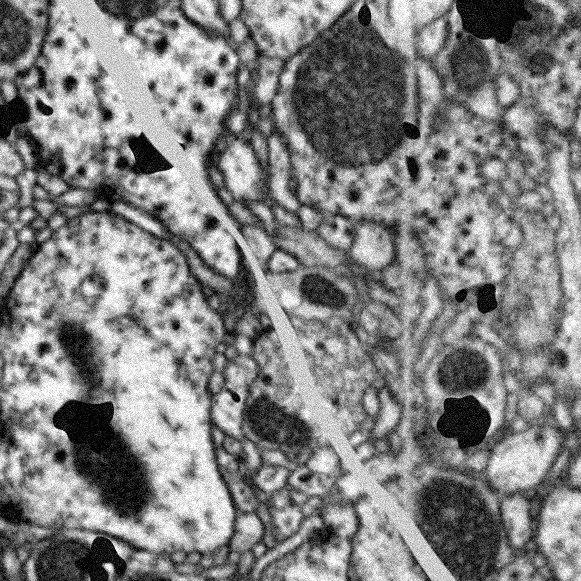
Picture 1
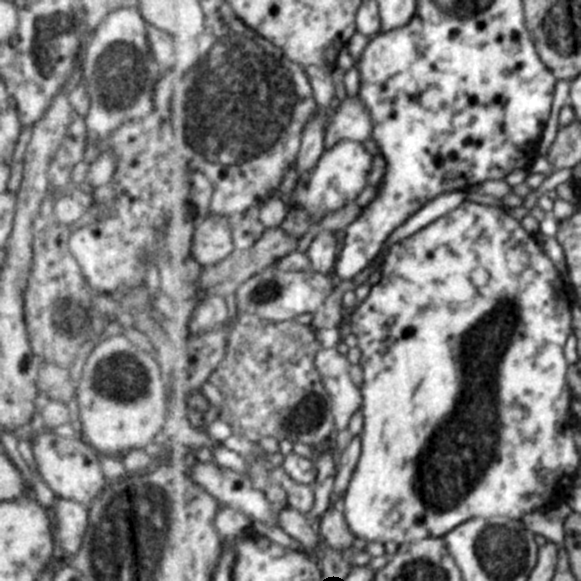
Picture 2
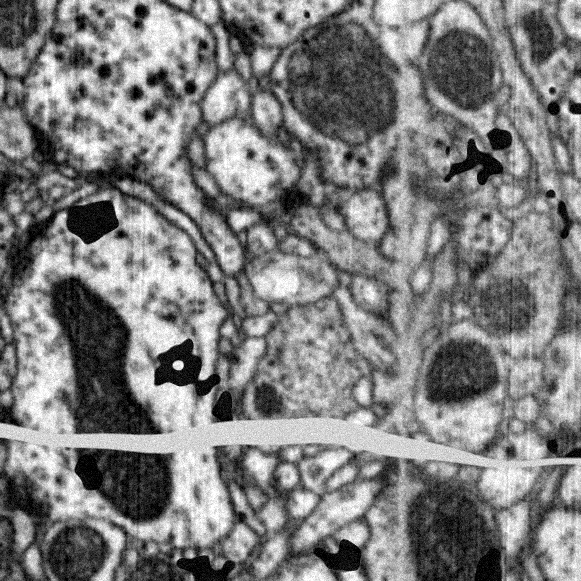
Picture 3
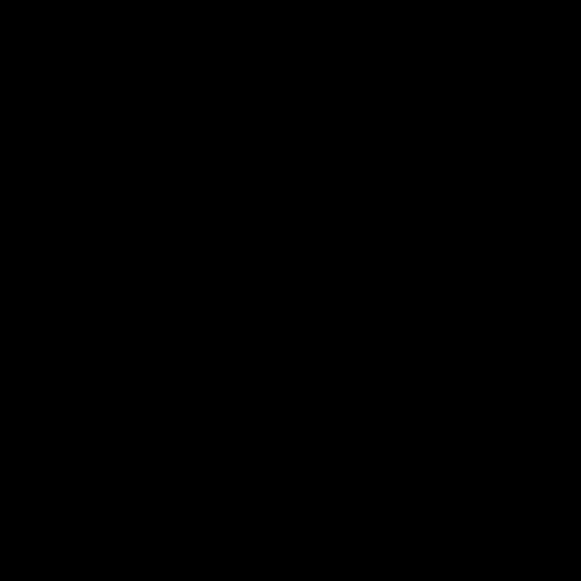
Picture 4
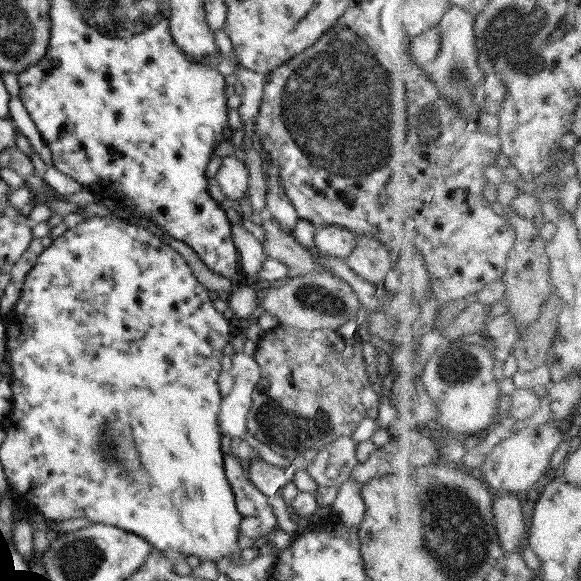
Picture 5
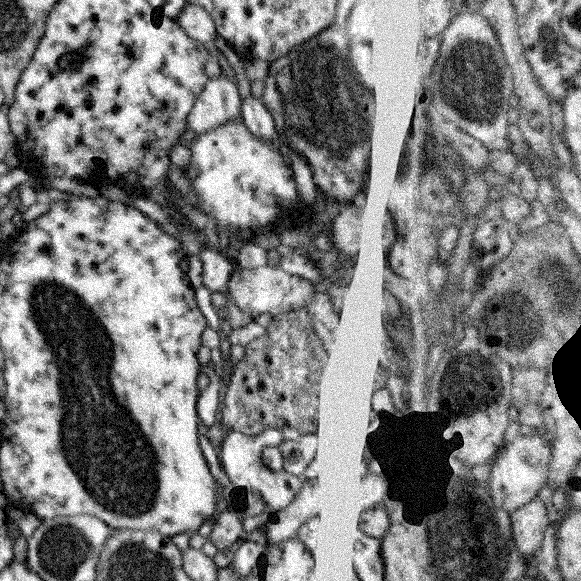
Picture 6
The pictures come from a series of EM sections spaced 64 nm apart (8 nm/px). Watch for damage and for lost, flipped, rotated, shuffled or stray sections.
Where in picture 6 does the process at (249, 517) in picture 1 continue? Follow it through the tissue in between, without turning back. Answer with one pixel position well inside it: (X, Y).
(228, 531)

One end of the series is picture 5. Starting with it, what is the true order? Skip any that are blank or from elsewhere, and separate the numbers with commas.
5, 1, 2, 3, 6

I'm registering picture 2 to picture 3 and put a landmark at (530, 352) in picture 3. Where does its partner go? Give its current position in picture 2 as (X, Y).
(50, 363)

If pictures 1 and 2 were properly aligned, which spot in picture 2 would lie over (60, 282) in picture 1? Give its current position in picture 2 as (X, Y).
(507, 273)

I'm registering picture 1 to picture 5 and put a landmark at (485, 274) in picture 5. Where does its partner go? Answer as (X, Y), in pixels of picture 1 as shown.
(490, 274)

